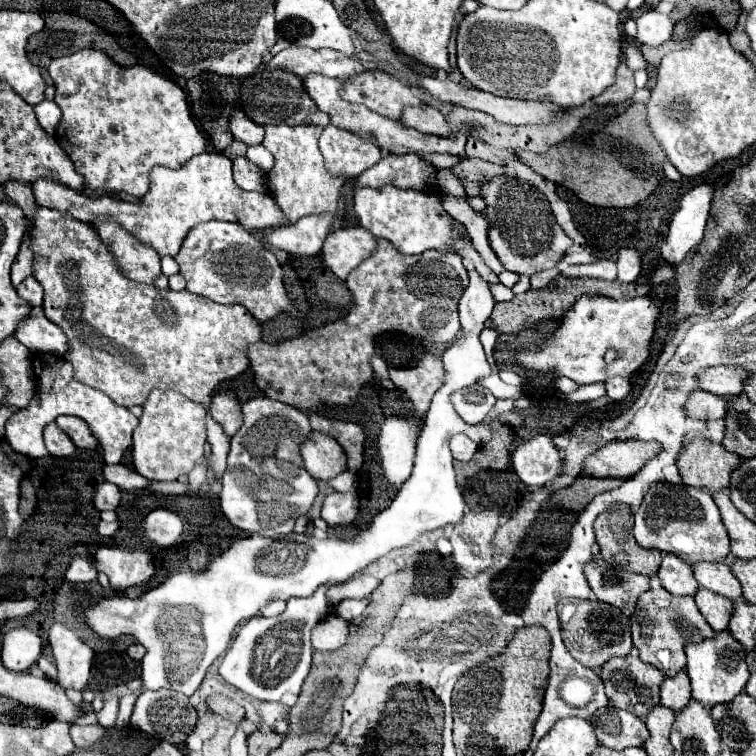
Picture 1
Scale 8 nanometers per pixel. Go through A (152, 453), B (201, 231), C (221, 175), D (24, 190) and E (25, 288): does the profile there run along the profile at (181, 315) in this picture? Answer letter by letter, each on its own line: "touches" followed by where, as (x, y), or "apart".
A: touches (175, 391)
B: touches (224, 303)
C: touches (66, 214)
D: touches (34, 214)
E: touches (41, 287)

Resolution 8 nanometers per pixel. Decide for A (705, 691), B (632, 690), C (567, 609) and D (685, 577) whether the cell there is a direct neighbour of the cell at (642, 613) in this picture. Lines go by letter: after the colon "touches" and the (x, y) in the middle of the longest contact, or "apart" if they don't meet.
A: touches (694, 642)
B: touches (651, 665)
C: touches (630, 631)
D: touches (676, 595)

